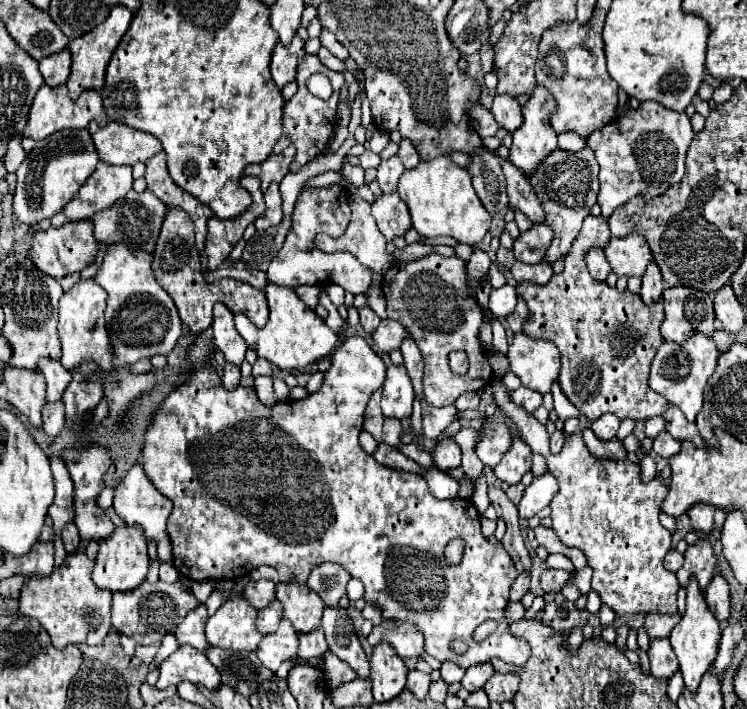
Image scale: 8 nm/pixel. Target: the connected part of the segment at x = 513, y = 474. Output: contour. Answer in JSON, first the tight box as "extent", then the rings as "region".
{"extent":[494,438,532,484],"region":[[[514,438],[512,448],[508,450],[508,454],[504,454],[500,464],[494,468],[494,474],[500,482],[518,484],[522,476],[530,472],[530,468],[532,468],[532,450],[528,448],[528,444]]]}

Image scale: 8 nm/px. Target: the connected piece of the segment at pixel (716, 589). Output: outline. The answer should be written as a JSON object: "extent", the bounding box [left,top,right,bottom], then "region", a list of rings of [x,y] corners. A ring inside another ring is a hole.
{"extent":[704,574,730,622],"region":[[[718,574],[712,584],[706,588],[704,592],[706,604],[712,610],[712,614],[716,616],[718,622],[726,620],[730,616],[730,592],[728,592],[728,582]]]}

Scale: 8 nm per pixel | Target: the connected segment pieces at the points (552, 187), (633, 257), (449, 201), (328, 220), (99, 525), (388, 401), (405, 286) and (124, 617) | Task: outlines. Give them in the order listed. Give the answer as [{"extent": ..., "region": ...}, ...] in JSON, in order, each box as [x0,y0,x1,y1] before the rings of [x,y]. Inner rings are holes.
[{"extent":[528,148,598,262],"region":[[[582,148],[578,152],[562,152],[554,150],[548,160],[544,160],[538,170],[528,178],[536,196],[540,198],[546,210],[546,224],[554,230],[554,240],[546,252],[546,262],[556,262],[564,258],[578,236],[584,218],[590,214],[590,208],[596,204],[598,196],[598,164],[594,152],[590,148]]]},{"extent":[606,234,652,276],"region":[[[628,234],[626,238],[610,238],[606,250],[606,260],[616,276],[640,276],[652,262],[648,242],[640,234]]]},{"extent":[398,156,490,246],"region":[[[446,156],[420,162],[416,168],[406,170],[398,182],[398,194],[410,210],[414,230],[424,238],[450,236],[456,242],[474,246],[490,228],[490,214],[480,204],[480,198],[472,188],[468,170],[456,166]]]},{"extent":[266,184,372,294],"region":[[[338,184],[328,186],[328,188],[304,188],[300,192],[294,214],[292,214],[292,228],[288,230],[284,246],[272,258],[272,264],[266,272],[272,284],[286,286],[286,288],[298,288],[302,284],[320,286],[320,284],[332,282],[352,294],[364,294],[370,288],[372,272],[368,272],[368,268],[364,268],[364,264],[360,264],[356,260],[356,256],[352,256],[350,252],[344,252],[344,250],[326,254],[326,252],[318,250],[314,244],[314,238],[320,232],[326,232],[332,238],[344,236],[344,232],[348,228],[348,220],[350,220],[348,196],[350,196],[350,192]]]},{"extent":[62,446,114,542],"region":[[[90,446],[86,450],[70,450],[68,448],[68,450],[62,452],[62,456],[64,456],[66,468],[68,468],[68,472],[70,472],[72,480],[74,480],[74,500],[76,500],[76,504],[74,504],[76,506],[74,524],[80,530],[80,538],[82,540],[90,540],[92,538],[92,540],[98,540],[98,542],[108,540],[108,536],[112,536],[112,532],[114,532],[114,524],[104,514],[104,510],[96,506],[96,498],[98,498],[100,490],[104,488],[104,480],[102,478],[106,474],[108,466],[110,466],[110,452],[106,448],[102,448],[102,446]]]},{"extent":[382,366,414,418],"region":[[[390,366],[386,372],[384,382],[384,396],[382,396],[382,412],[390,418],[410,418],[412,414],[412,402],[414,402],[414,390],[410,376],[404,366]]]},{"extent":[382,254,492,408],"region":[[[430,254],[408,264],[392,264],[382,278],[382,292],[386,298],[388,318],[404,324],[418,344],[424,358],[424,398],[428,404],[442,408],[454,404],[462,392],[480,390],[490,384],[492,368],[486,358],[486,350],[480,342],[482,314],[476,300],[466,290],[466,262],[458,256],[444,258]],[[452,350],[464,350],[468,354],[468,372],[464,376],[450,370],[448,354]]]},{"extent":[112,578,198,646],"region":[[[180,578],[176,584],[166,584],[158,580],[156,584],[144,582],[140,588],[128,590],[128,592],[114,592],[112,600],[112,626],[122,632],[124,636],[134,638],[138,644],[150,646],[162,640],[162,636],[172,634],[180,620],[192,610],[198,608],[196,596],[188,590],[188,580]]]}]

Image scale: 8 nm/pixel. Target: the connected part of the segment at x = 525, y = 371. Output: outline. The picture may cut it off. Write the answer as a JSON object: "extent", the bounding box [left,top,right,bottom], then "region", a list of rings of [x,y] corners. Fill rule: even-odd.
{"extent":[508,334,560,392],"region":[[[514,334],[508,348],[510,372],[514,372],[522,386],[536,392],[550,392],[552,382],[560,372],[560,354],[548,340],[532,340],[526,334]]]}

